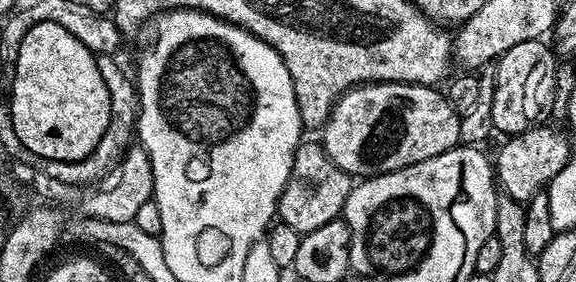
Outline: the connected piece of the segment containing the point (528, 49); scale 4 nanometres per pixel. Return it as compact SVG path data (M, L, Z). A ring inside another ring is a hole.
M544 40L515 43L511 51L495 62L497 78L493 86L495 95L491 103L493 128L498 134L522 133L550 120L555 101L555 73L559 64L554 50ZM554 57L554 58L553 58Z

